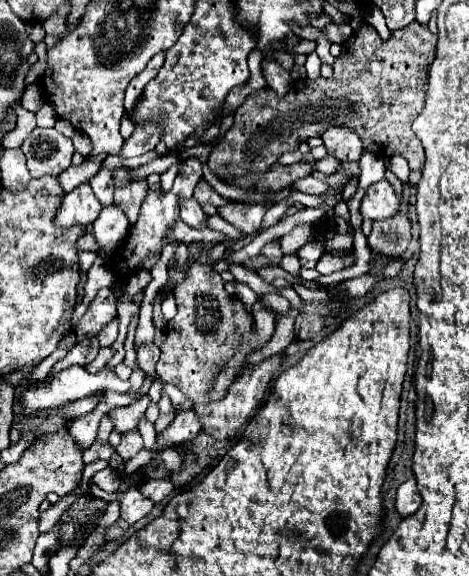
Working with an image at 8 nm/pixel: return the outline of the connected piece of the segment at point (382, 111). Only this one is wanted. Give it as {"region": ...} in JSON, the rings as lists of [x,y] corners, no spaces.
{"region":[[[413,21],[401,31],[391,31],[387,41],[383,41],[369,23],[361,23],[343,43],[343,51],[333,63],[331,79],[299,79],[285,97],[279,97],[269,87],[247,95],[245,103],[233,115],[233,125],[209,155],[211,171],[219,179],[265,171],[269,165],[277,163],[283,153],[295,151],[301,141],[319,137],[329,127],[347,127],[359,135],[365,151],[381,159],[403,155],[413,171],[421,171],[425,153],[411,123],[423,109],[435,45],[437,35],[419,21]]]}

